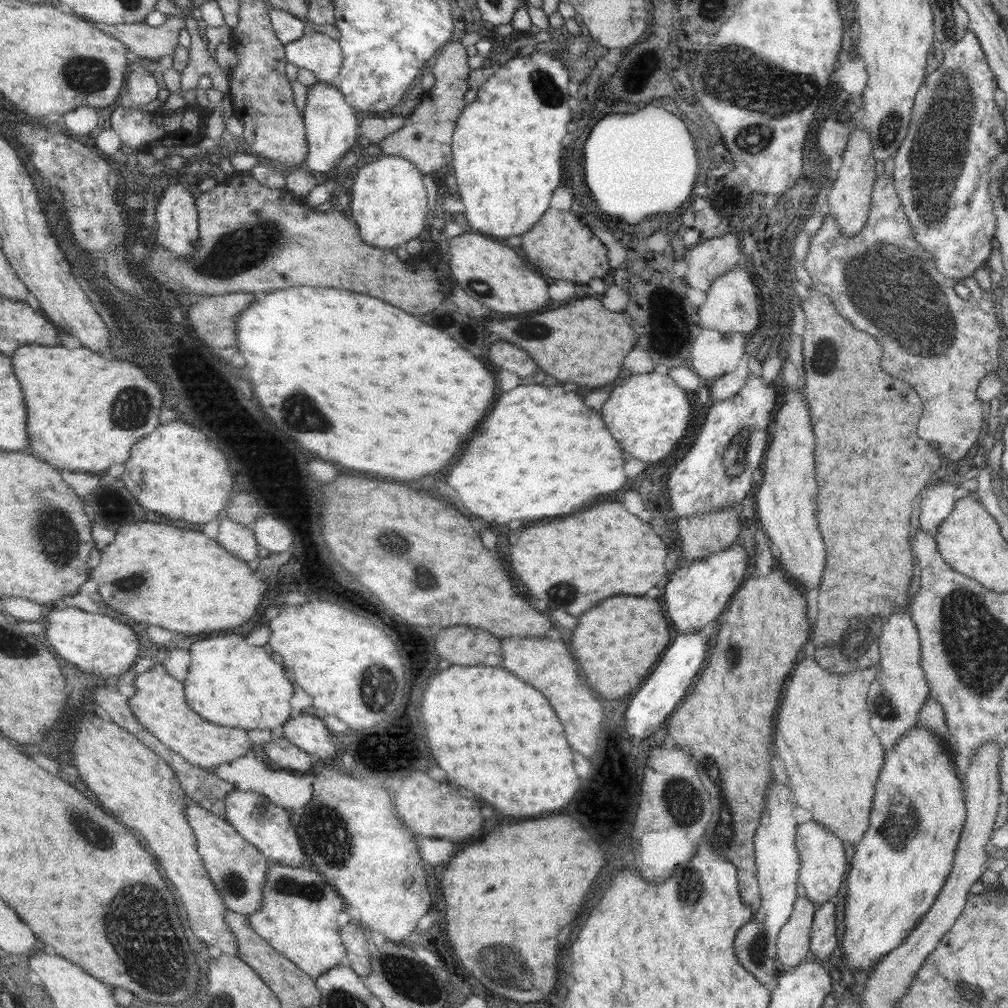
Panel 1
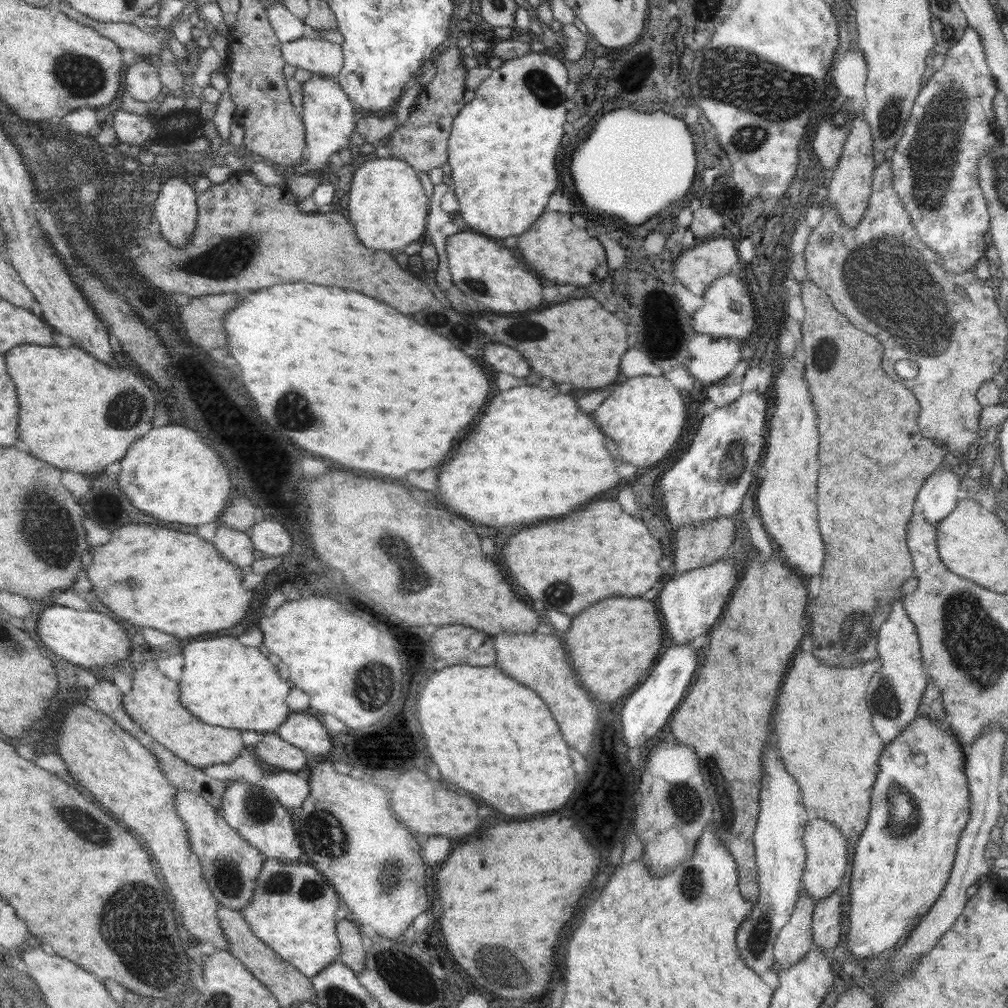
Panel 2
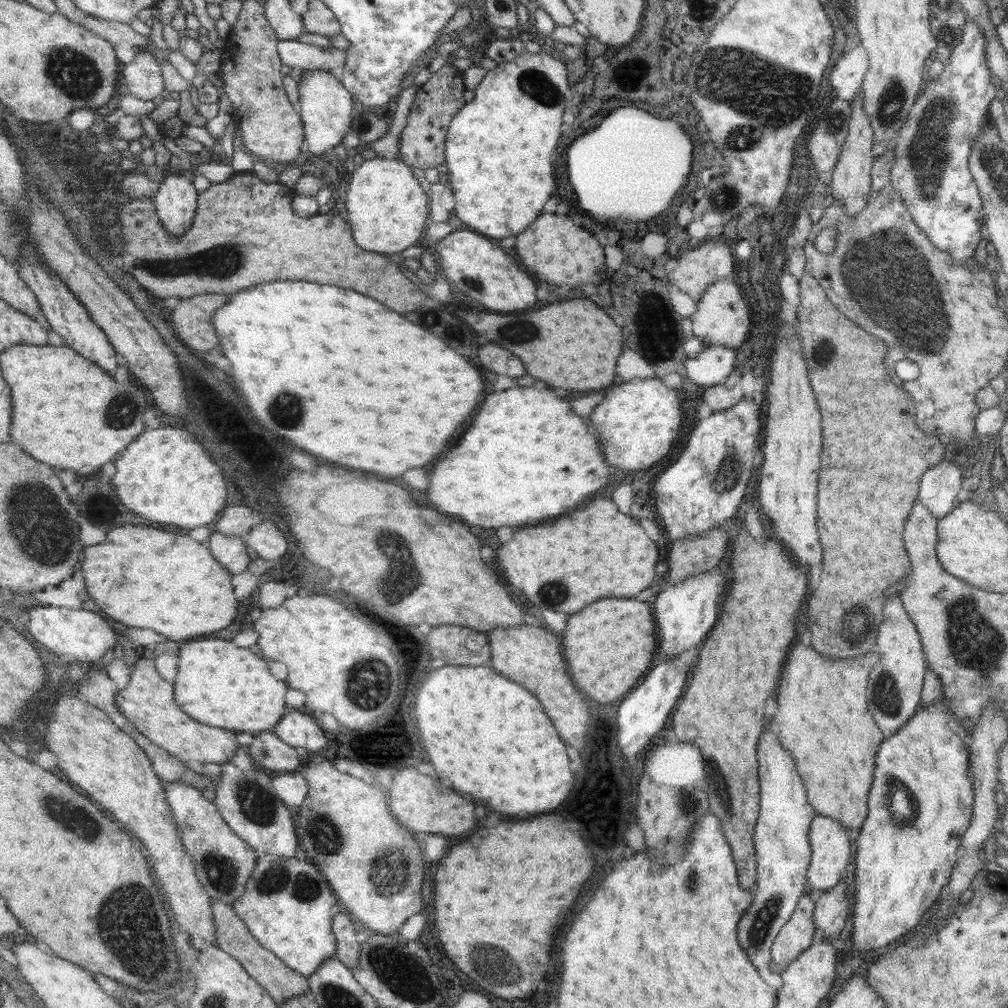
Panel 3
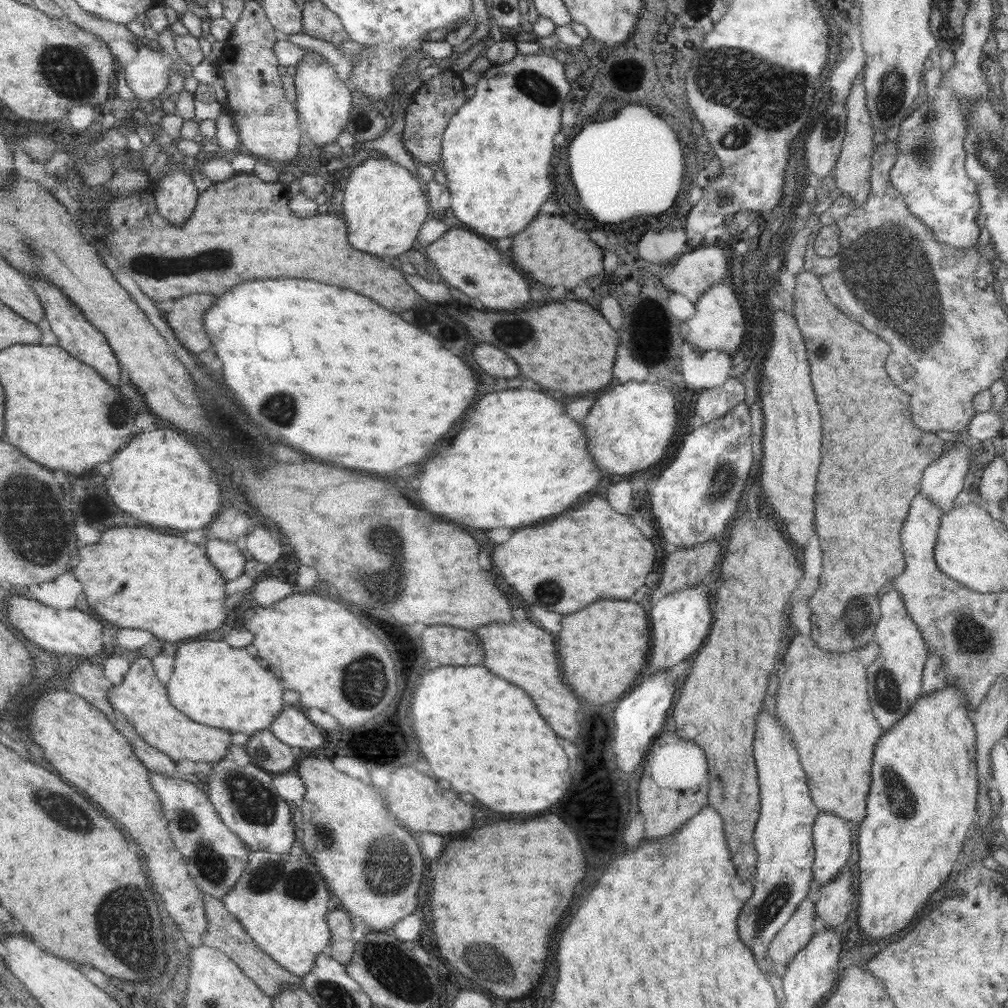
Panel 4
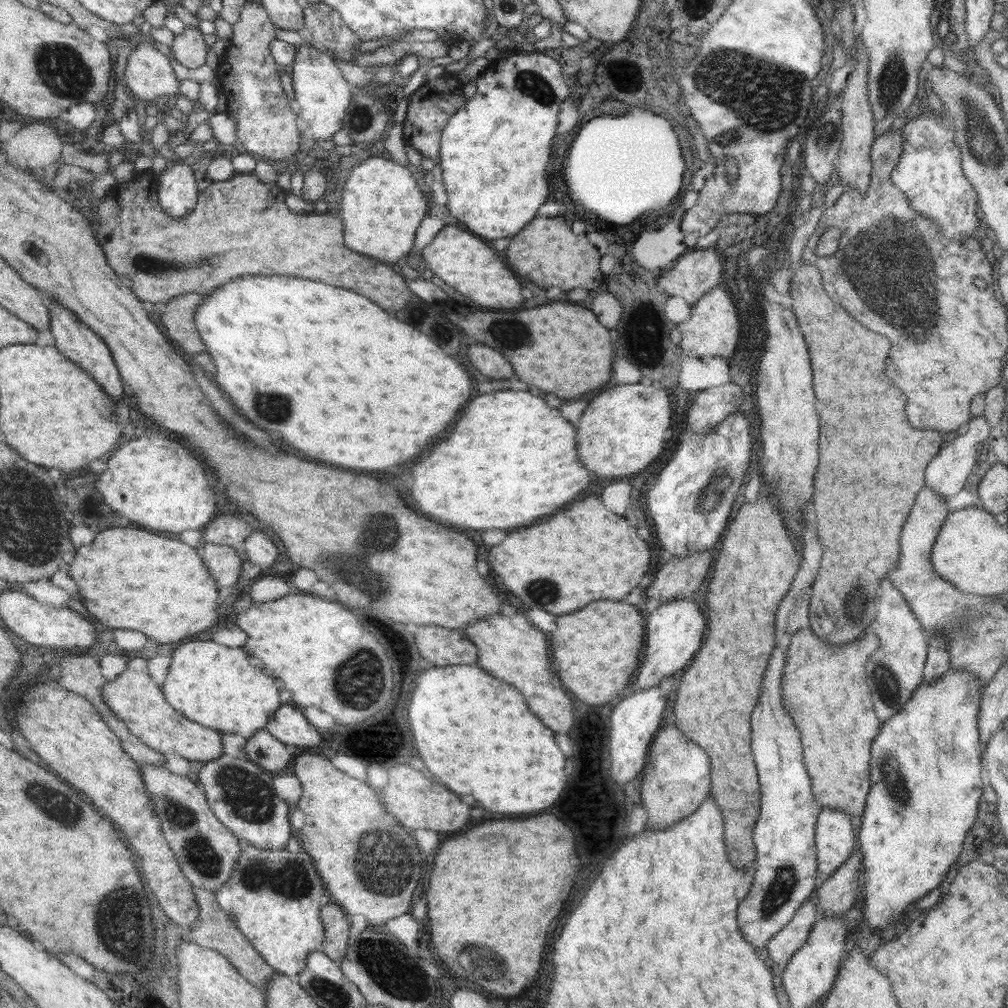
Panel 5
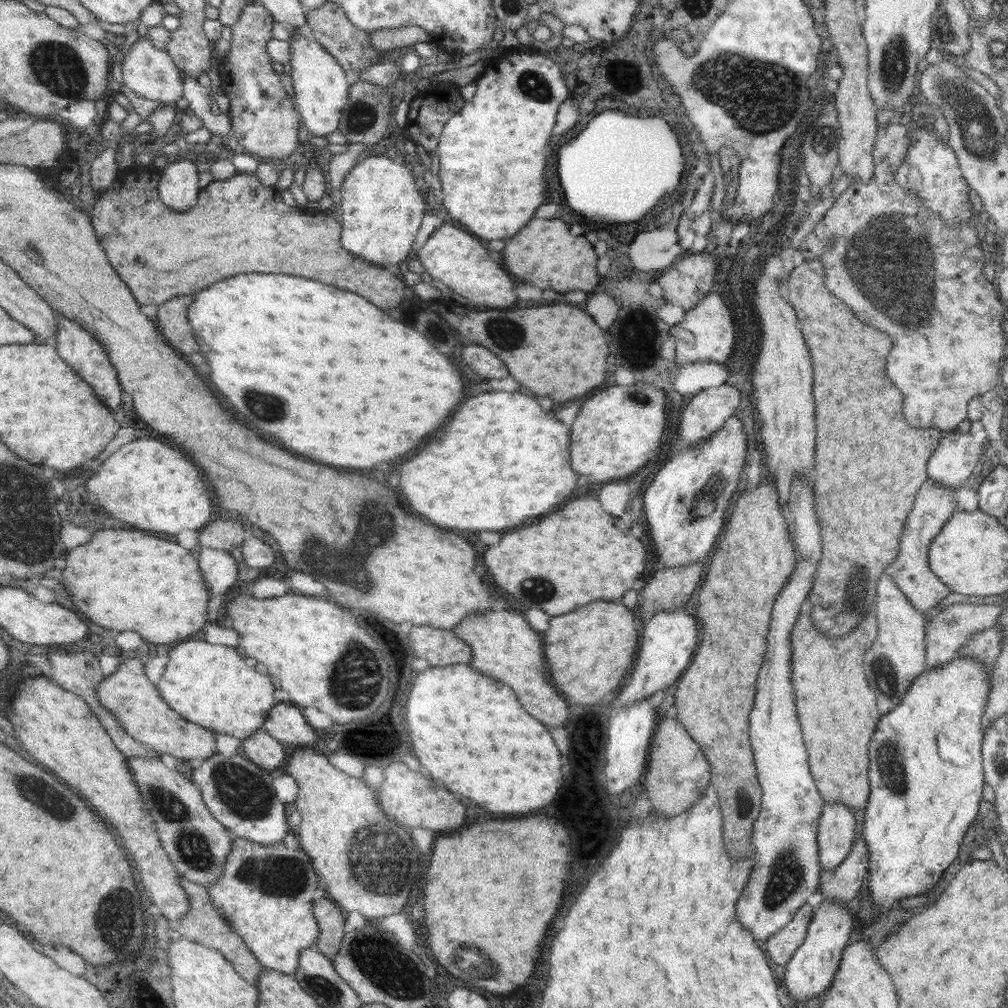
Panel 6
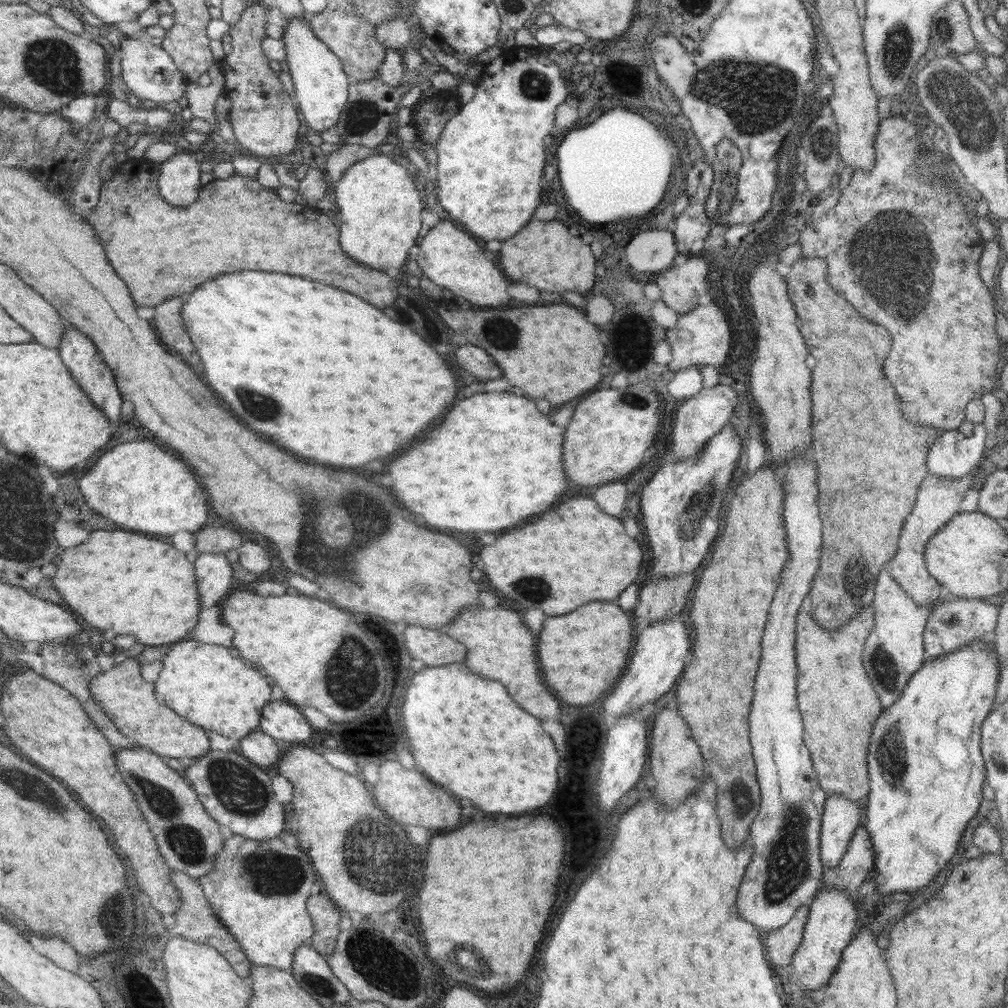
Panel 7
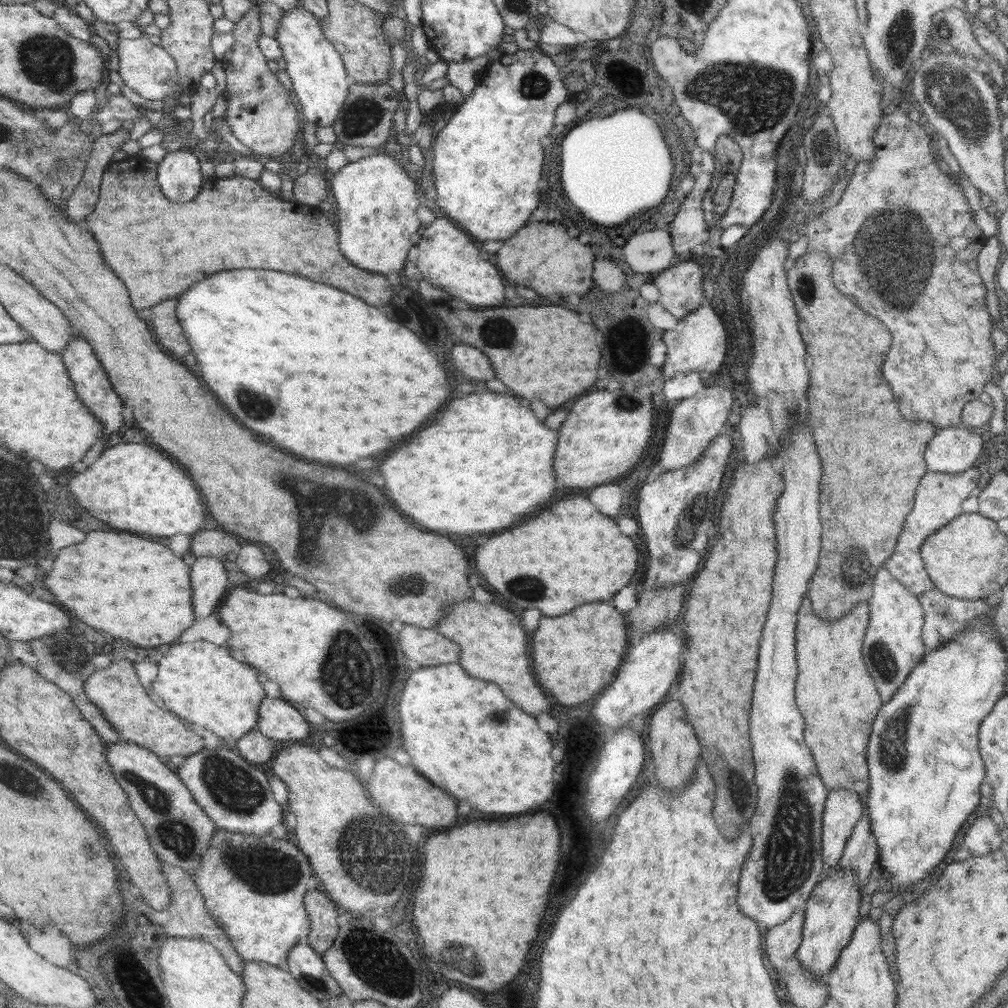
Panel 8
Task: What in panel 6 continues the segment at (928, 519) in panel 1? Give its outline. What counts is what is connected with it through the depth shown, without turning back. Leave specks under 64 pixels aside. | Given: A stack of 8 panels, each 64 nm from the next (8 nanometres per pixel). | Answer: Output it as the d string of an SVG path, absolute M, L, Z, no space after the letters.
M980 420L972 421L970 431L966 433L950 433L943 434L936 446L936 450L932 452L927 462L927 472L930 480L934 480L936 484L948 488L948 490L958 490L967 486L968 477L972 474L974 466L978 462L982 453L988 453L988 438L986 430Z

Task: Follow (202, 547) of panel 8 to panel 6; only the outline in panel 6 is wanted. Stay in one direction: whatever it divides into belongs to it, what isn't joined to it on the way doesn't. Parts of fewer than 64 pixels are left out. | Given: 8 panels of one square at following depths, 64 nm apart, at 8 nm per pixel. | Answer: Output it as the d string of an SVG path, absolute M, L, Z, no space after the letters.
M216 520L206 524L199 530L199 546L230 551L242 544L246 538L246 530L242 522L234 520Z

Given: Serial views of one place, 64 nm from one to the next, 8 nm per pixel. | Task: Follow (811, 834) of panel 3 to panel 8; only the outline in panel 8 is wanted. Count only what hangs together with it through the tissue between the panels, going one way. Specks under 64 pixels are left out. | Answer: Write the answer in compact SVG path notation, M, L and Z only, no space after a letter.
M850 790L827 792L822 827L822 860L834 867L839 864L852 828L858 823L864 797Z

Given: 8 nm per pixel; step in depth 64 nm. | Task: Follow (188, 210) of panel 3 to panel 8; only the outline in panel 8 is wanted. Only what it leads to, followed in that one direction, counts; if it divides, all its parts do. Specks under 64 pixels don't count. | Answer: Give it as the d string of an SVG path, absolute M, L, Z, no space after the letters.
M193 149L170 151L157 164L157 182L162 195L172 202L190 202L204 184L200 162Z

